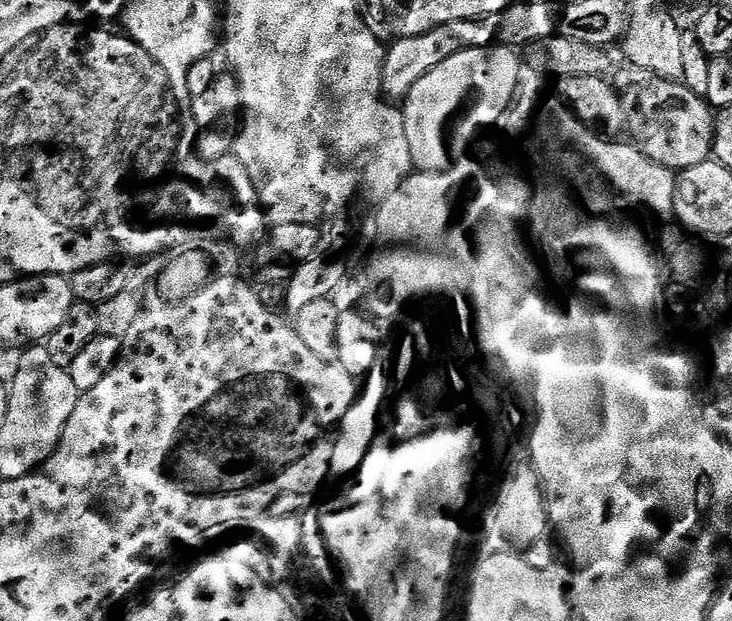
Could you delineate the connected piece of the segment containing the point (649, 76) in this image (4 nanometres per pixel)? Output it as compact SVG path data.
M645 72L637 75L636 80L636 108L648 127L647 151L665 168L683 170L690 166L698 166L702 162L713 159L712 143L714 142L714 130L716 118L714 109L705 97L699 96L694 90L679 80L659 76L653 72Z

